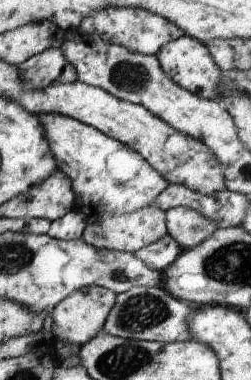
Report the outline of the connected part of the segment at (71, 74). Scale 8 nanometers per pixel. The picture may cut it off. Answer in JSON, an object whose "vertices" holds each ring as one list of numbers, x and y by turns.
{"vertices":[[49,48,17,65,23,84,29,88,47,88,77,80,76,69,63,54,62,48]]}

